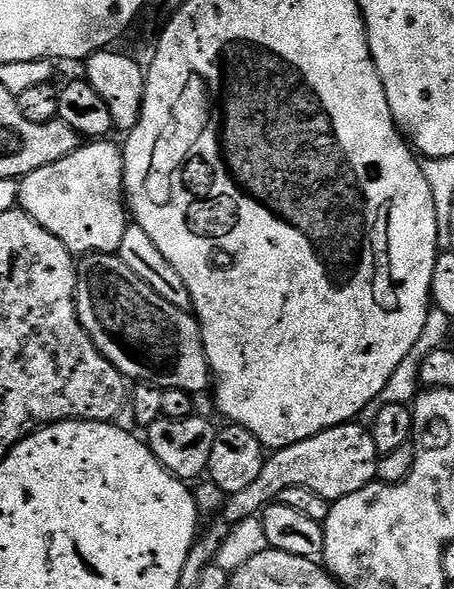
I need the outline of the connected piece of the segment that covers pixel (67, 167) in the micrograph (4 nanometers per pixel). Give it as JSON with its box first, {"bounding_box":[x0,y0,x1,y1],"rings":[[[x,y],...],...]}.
{"bounding_box":[18,141,129,257],"rings":[[[91,141],[80,145],[73,153],[69,153],[69,157],[53,161],[53,165],[45,165],[19,180],[18,206],[21,210],[33,217],[41,229],[49,229],[53,237],[61,240],[79,257],[92,253],[116,254],[121,245],[121,237],[125,237],[125,229],[129,225],[129,207],[123,190],[123,153],[118,142],[107,142],[111,141]]]}

